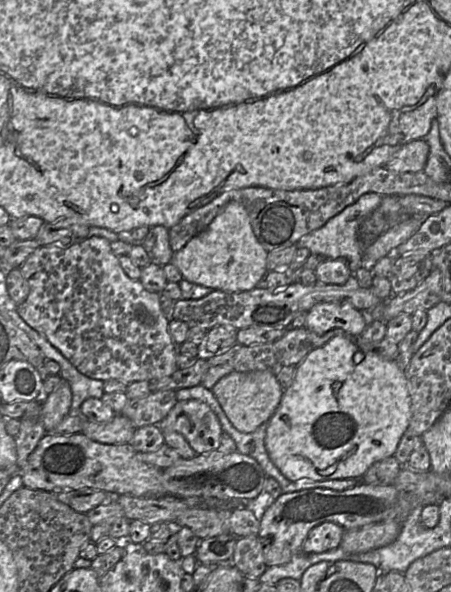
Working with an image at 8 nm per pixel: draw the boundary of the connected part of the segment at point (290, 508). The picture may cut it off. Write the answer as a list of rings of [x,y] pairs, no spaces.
[[[359,482],[353,488],[337,491],[314,488],[283,493],[264,511],[258,536],[263,544],[267,567],[289,563],[294,555],[302,551],[309,532],[324,522],[332,522],[344,530],[352,530],[383,521],[397,502],[398,489],[393,485],[368,485]]]

